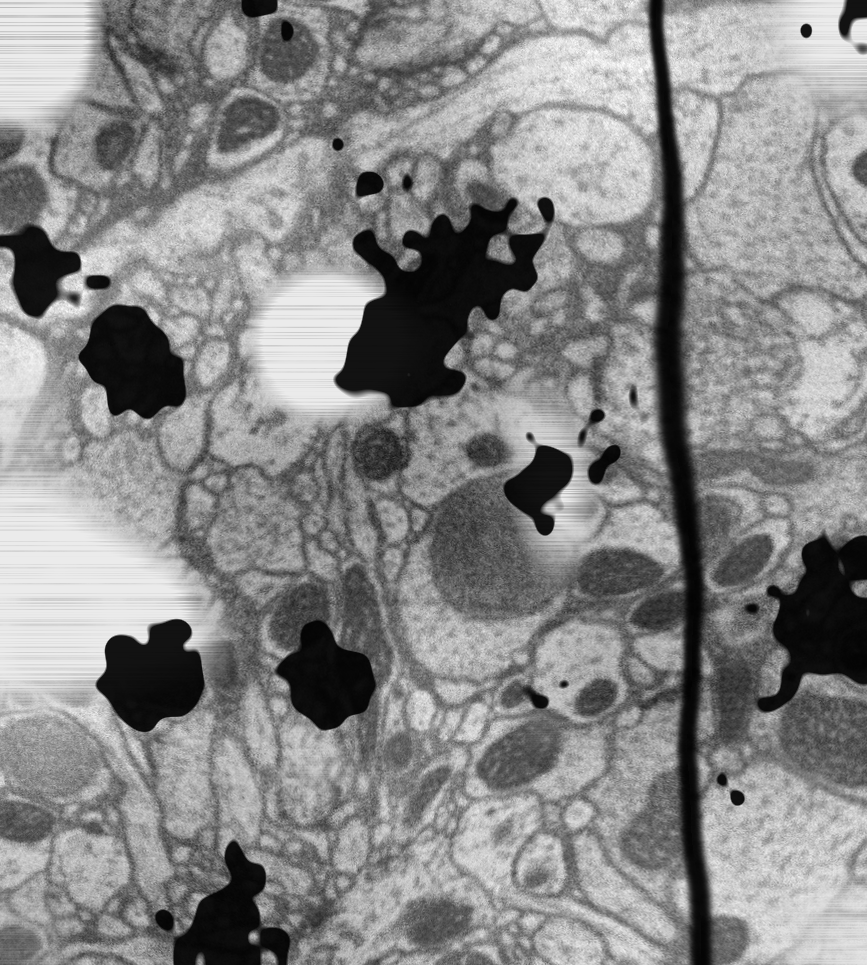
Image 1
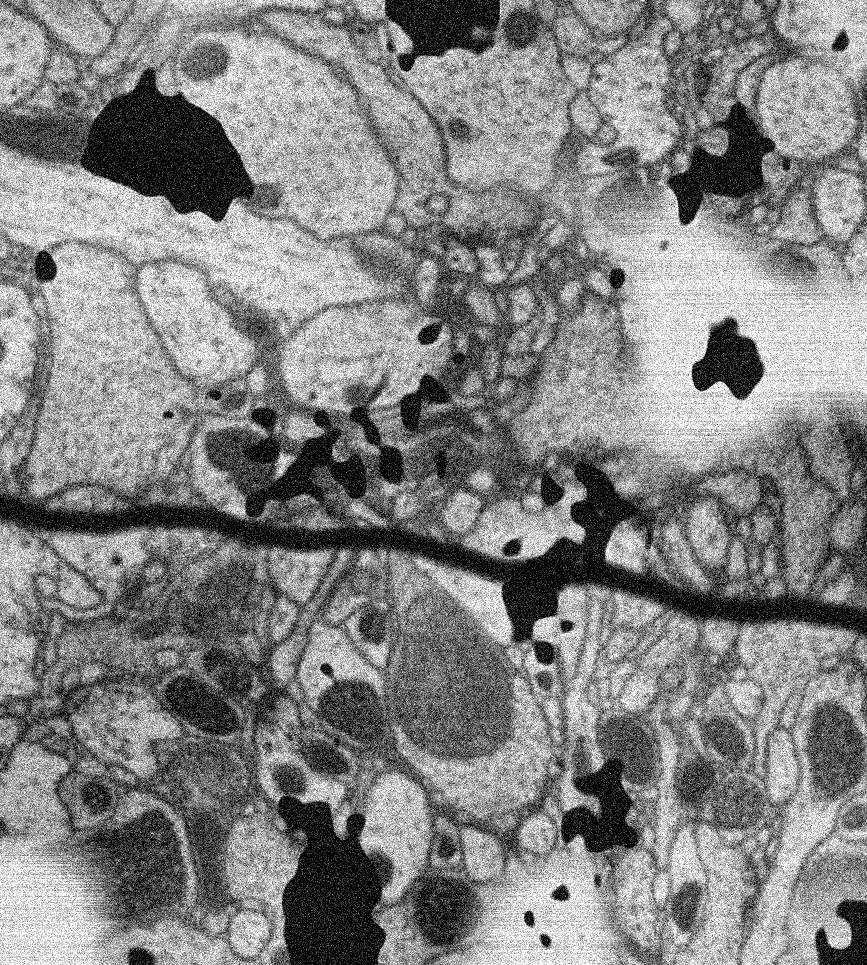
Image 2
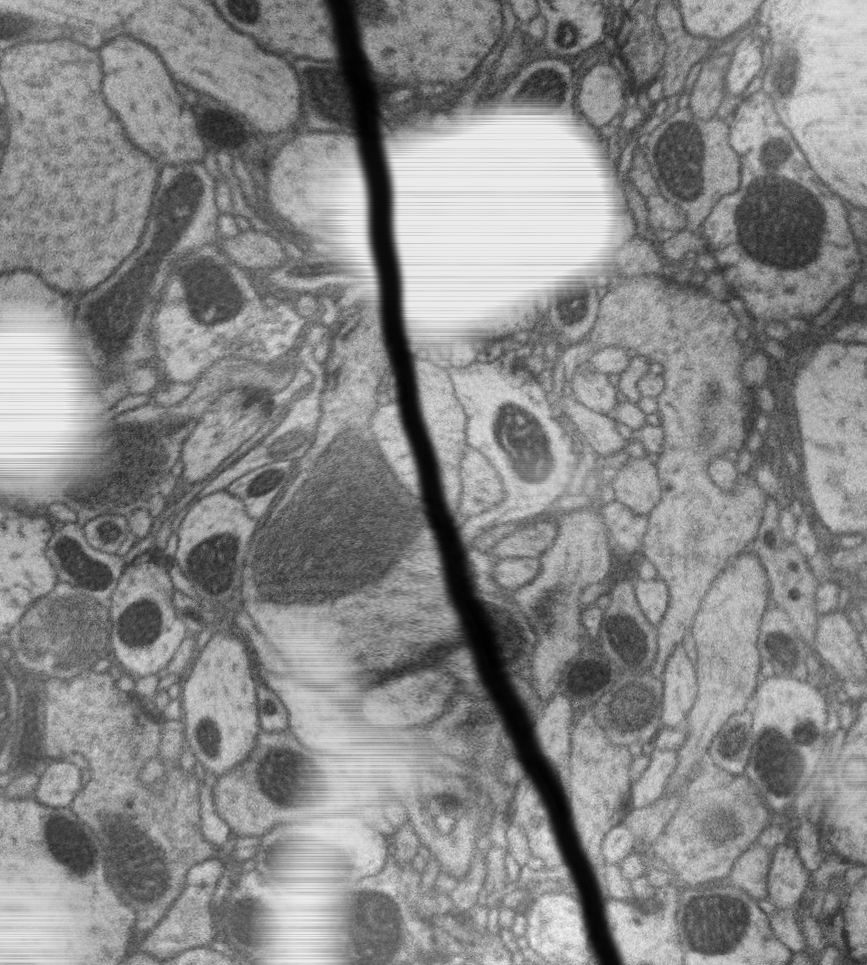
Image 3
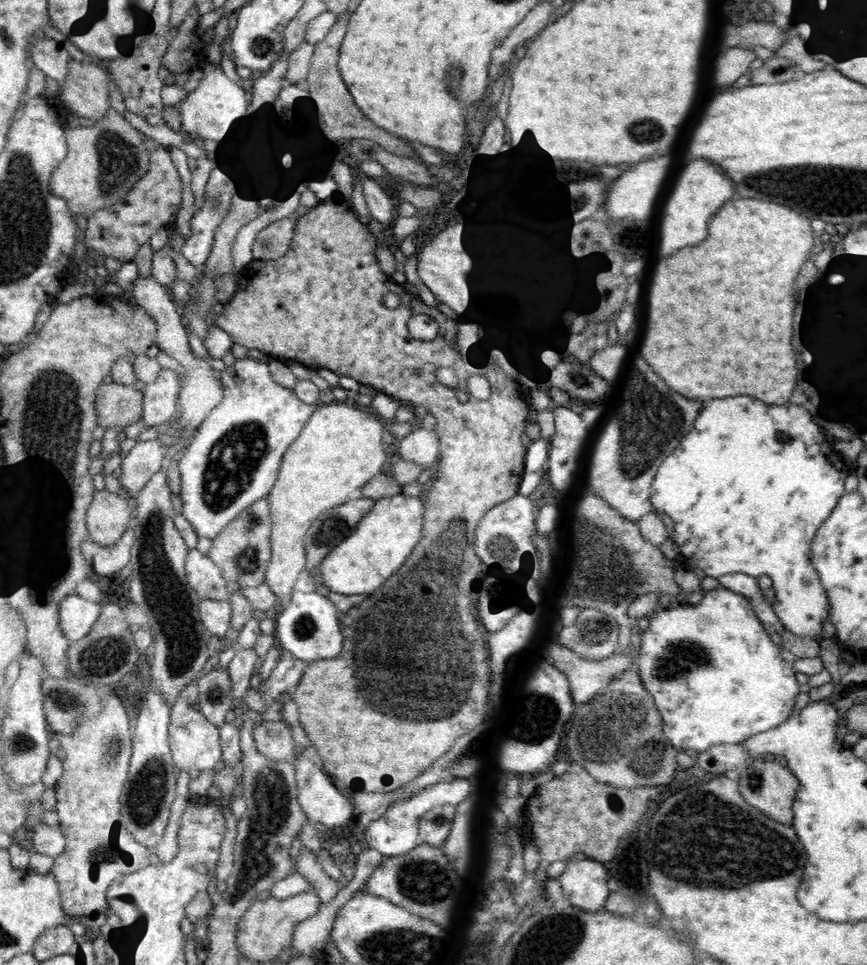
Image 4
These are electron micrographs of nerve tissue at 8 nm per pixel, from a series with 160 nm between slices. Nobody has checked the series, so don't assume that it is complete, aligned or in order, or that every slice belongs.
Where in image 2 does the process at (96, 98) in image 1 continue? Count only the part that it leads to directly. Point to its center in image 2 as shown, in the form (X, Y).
(799, 227)

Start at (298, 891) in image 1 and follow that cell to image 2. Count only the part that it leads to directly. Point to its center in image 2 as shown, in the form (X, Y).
(732, 882)

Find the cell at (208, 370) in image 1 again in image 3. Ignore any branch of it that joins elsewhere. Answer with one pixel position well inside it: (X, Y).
(595, 392)

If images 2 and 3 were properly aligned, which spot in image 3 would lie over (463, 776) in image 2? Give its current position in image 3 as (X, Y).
(290, 620)

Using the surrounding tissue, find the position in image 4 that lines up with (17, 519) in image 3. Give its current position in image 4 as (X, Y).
(702, 627)

